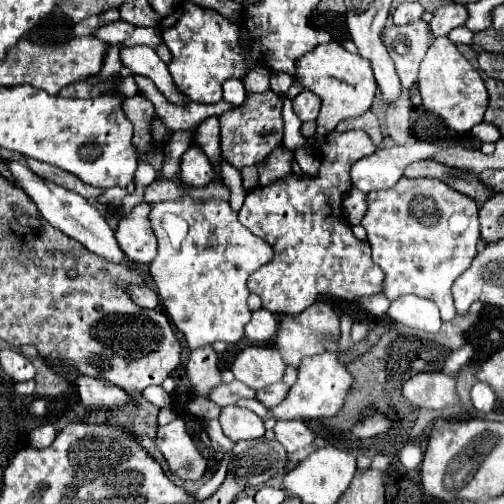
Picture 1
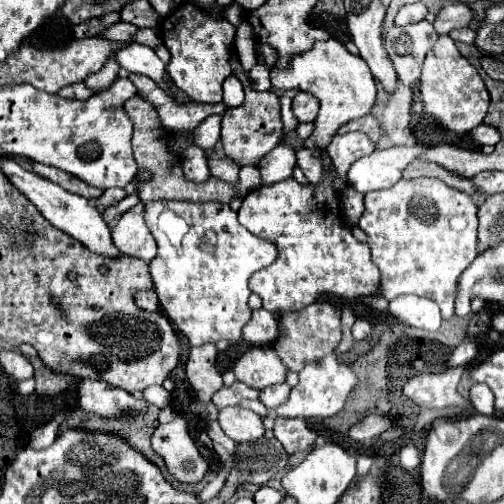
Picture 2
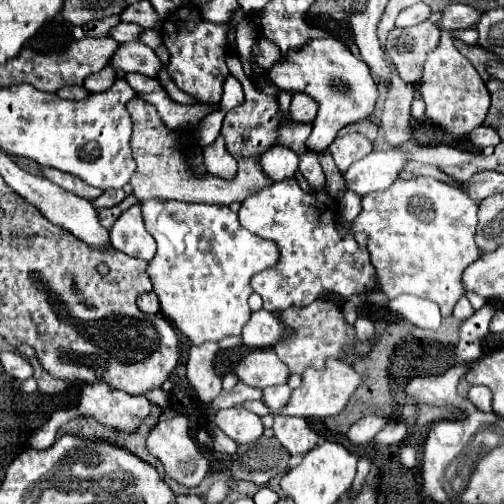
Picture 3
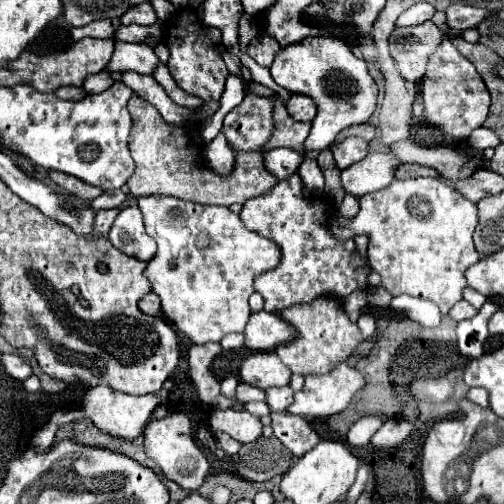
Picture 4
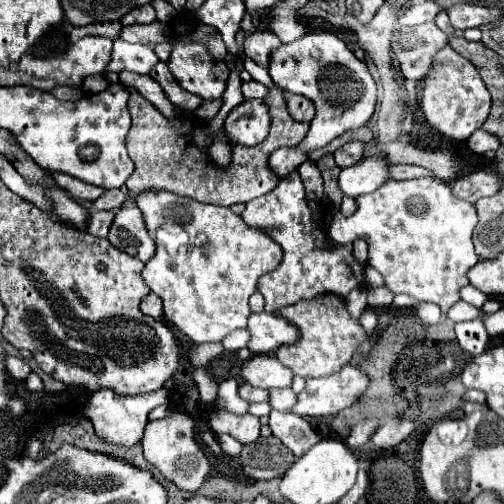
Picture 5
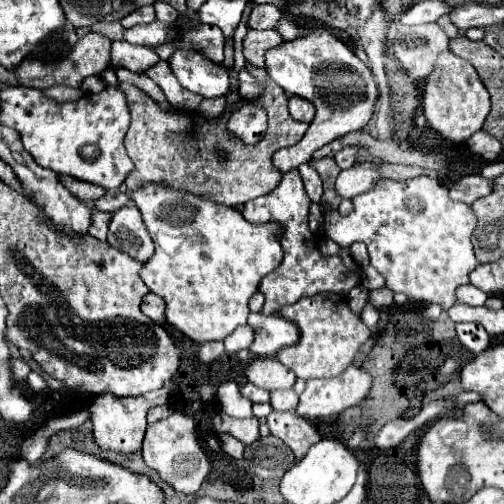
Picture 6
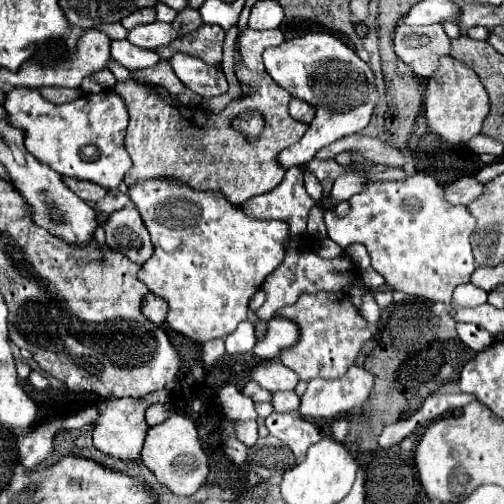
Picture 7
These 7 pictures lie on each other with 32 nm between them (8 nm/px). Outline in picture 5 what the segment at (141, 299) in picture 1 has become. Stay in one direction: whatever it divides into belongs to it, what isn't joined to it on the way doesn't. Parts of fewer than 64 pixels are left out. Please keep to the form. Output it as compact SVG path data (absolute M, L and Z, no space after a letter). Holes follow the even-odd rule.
M150 292L150 294L142 300L140 310L142 310L146 316L152 316L152 318L156 318L156 320L162 320L162 300L160 300L160 296L156 296L156 294Z

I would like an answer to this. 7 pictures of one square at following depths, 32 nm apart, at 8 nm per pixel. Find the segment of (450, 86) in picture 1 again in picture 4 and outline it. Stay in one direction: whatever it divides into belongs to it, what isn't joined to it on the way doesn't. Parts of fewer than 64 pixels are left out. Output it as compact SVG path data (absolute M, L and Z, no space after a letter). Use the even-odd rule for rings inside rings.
M448 34L444 44L430 56L428 70L422 80L422 100L426 120L456 140L466 140L472 130L484 124L488 116L490 92L486 90L474 64L452 46Z

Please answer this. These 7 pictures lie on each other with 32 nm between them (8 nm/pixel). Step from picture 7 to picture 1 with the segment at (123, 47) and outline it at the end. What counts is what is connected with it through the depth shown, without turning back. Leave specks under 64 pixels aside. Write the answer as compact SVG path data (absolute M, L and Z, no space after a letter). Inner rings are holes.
M126 46L120 50L120 62L122 62L122 66L130 68L132 74L140 74L140 76L150 78L156 84L156 88L172 104L178 104L178 106L188 104L188 98L176 90L172 76L168 72L168 66L158 58L154 48L150 48L150 46Z

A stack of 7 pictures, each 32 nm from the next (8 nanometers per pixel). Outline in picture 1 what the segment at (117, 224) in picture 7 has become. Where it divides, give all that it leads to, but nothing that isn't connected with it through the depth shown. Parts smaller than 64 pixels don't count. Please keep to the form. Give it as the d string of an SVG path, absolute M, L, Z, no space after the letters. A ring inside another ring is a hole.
M142 202L132 212L124 214L116 226L116 242L120 250L136 262L150 264L156 258L156 236L148 224L150 204Z

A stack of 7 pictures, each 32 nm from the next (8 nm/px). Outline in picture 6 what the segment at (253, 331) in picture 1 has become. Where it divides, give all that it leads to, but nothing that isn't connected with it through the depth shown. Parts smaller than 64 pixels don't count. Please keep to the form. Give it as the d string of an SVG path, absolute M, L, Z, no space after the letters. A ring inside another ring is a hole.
M250 312L248 324L254 328L254 344L250 352L262 358L274 358L280 348L292 346L298 340L298 328L296 324L284 320L282 316L262 316Z

